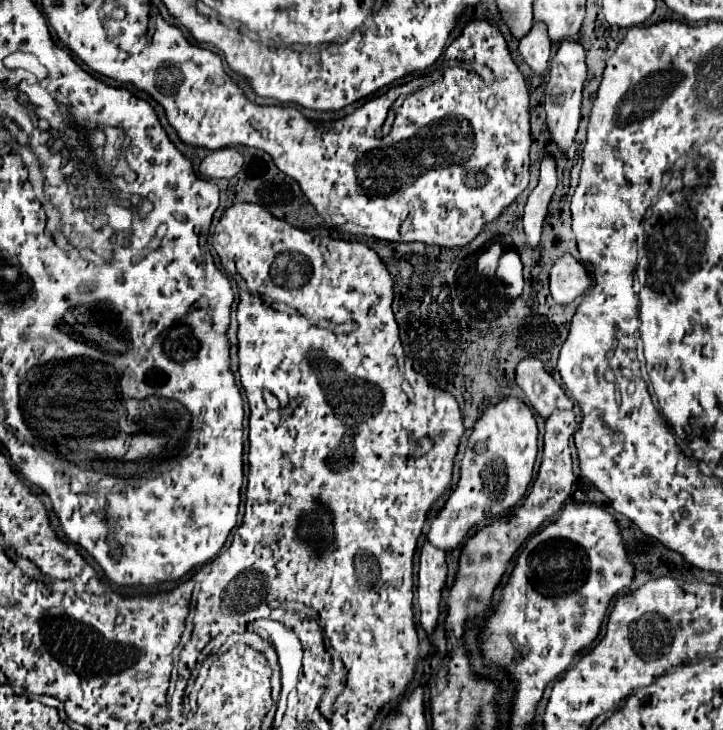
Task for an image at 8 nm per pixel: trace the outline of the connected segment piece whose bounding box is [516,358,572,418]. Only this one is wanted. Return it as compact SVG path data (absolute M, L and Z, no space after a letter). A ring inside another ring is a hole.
M524 358L516 368L516 384L524 390L528 404L548 418L554 410L572 410L572 400L564 394L560 384L544 370L538 358Z

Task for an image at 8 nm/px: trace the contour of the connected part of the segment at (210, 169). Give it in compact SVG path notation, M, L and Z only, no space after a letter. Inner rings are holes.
M222 148L222 150L210 152L202 160L200 174L206 178L224 178L229 180L240 172L242 164L244 164L244 160L242 160L242 156L240 156L238 150L234 150L234 148Z

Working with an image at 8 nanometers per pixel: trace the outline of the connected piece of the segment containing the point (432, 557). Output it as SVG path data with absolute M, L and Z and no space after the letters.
M426 540L422 544L422 550L420 550L418 582L416 582L420 622L426 630L426 634L432 634L434 626L436 626L446 574L448 574L448 568L446 568L446 560L444 560L444 550L432 546Z

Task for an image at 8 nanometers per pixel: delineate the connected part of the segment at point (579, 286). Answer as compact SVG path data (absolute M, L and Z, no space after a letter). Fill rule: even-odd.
M572 254L556 258L550 268L550 294L558 304L570 304L574 298L582 296L590 286L590 274L586 266Z

